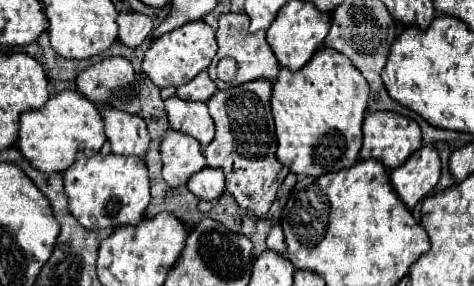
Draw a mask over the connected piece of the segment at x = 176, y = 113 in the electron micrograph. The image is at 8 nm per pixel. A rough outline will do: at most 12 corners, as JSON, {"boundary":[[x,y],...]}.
{"boundary":[[165,101],[171,129],[213,141],[215,125],[205,103]]}

